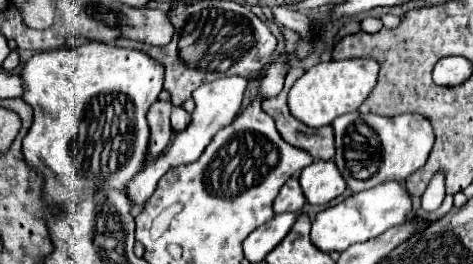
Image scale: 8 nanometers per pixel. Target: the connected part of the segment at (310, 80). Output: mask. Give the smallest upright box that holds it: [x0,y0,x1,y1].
[288,60,378,128]

